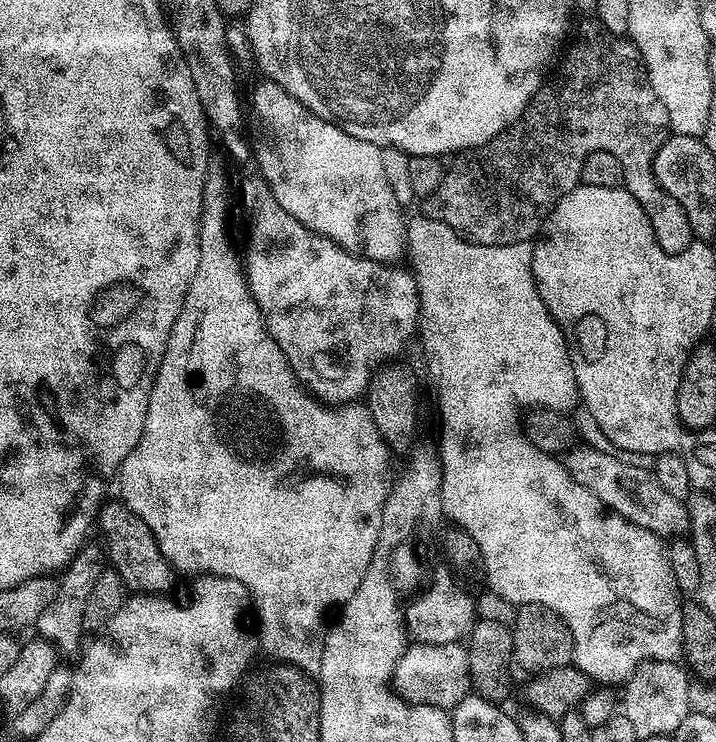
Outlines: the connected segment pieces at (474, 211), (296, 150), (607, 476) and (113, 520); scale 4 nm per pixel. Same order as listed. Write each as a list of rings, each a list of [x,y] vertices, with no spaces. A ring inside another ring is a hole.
[[[596,18],[585,20],[588,21],[577,32],[575,29],[559,61],[560,69],[559,64],[555,69],[556,77],[554,72],[544,87],[536,91],[526,110],[512,125],[502,130],[502,134],[490,138],[490,142],[482,146],[459,153],[453,159],[456,161],[445,167],[442,186],[423,201],[423,215],[446,222],[450,230],[473,244],[502,246],[535,241],[544,227],[544,219],[554,206],[580,183],[586,154],[606,150],[622,162],[623,187],[634,194],[634,198],[638,198],[638,206],[646,210],[646,218],[650,218],[650,226],[654,226],[654,238],[664,253],[677,256],[694,243],[686,210],[682,210],[678,198],[670,198],[654,178],[654,158],[668,139],[670,129],[666,110],[662,102],[658,102],[658,94],[654,94],[648,81],[644,59],[631,39],[615,36]]]
[[[264,78],[261,81],[261,84],[253,86],[252,97],[249,100],[247,97],[246,100],[246,128],[250,133],[251,155],[254,160],[256,156],[256,164],[260,167],[259,175],[270,186],[274,198],[278,198],[278,206],[282,206],[282,210],[287,210],[289,214],[294,214],[294,218],[298,218],[298,222],[302,222],[302,226],[315,232],[321,232],[324,236],[332,237],[332,241],[345,248],[347,252],[363,256],[365,260],[399,261],[399,256],[403,257],[406,252],[406,220],[405,217],[400,217],[402,205],[396,201],[394,194],[390,194],[390,185],[386,183],[386,174],[382,171],[382,154],[379,146],[370,142],[362,142],[362,138],[354,138],[350,134],[346,134],[346,130],[318,118],[318,114],[306,110],[306,106],[302,106],[302,102],[298,102],[298,98],[286,94],[286,90],[282,90],[282,86],[278,86],[273,80]]]
[[[578,446],[569,451],[565,455],[569,456],[563,457],[562,463],[578,483],[586,486],[586,490],[590,490],[590,494],[600,500],[607,511],[617,512],[634,526],[642,526],[642,530],[650,530],[661,538],[680,538],[689,531],[687,503],[673,498],[659,484],[655,471],[633,464],[631,459],[615,451],[583,447],[580,449]]]
[[[112,498],[101,504],[96,513],[95,527],[100,527],[100,536],[104,539],[102,552],[111,571],[122,578],[125,589],[136,594],[162,594],[168,590],[174,577],[174,569],[158,550],[158,542],[152,533],[152,525],[142,522],[119,499]]]

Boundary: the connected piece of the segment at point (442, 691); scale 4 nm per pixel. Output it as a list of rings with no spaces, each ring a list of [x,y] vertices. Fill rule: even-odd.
[[[409,643],[392,671],[391,687],[408,704],[425,704],[451,710],[470,694],[472,675],[468,673],[468,649],[458,644]]]

